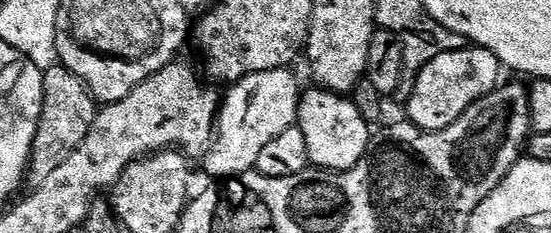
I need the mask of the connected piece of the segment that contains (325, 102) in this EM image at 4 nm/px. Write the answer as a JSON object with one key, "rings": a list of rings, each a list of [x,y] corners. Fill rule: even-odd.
{"rings":[[[336,91],[302,92],[299,100],[297,126],[305,133],[305,145],[309,149],[311,167],[324,171],[348,171],[361,161],[367,152],[373,134],[372,128],[361,117],[354,98],[338,95]]]}

